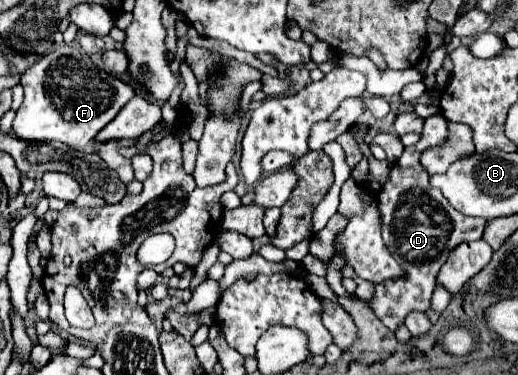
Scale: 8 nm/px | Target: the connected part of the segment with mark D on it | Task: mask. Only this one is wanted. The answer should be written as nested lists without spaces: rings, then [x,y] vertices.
[[[442,112],[424,120],[420,140],[414,146],[404,148],[400,160],[392,164],[390,180],[382,186],[378,196],[384,224],[384,244],[404,270],[404,276],[380,282],[376,286],[374,300],[370,302],[370,308],[390,330],[396,330],[408,312],[426,312],[430,308],[430,296],[436,288],[436,274],[448,260],[448,254],[462,242],[480,240],[486,226],[484,218],[470,218],[460,214],[436,188],[430,188],[430,174],[418,162],[420,154],[428,146],[436,146],[446,140],[446,120],[440,114]]]

